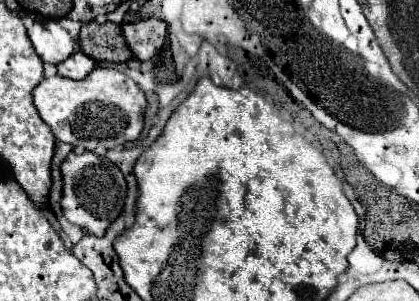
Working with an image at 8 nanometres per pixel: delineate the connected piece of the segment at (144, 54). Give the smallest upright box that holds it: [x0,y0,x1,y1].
[122,19,166,61]

